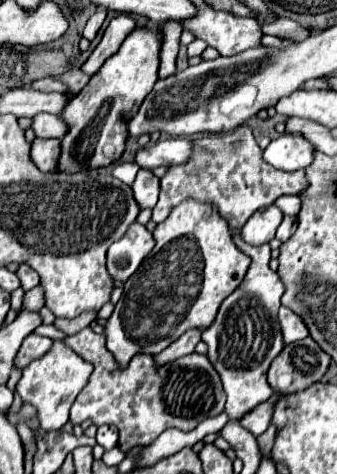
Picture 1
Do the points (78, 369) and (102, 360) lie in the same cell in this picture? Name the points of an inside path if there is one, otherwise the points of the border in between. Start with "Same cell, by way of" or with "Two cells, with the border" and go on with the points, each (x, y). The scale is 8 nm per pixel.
Two cells, with the border (63, 340), (84, 361), (93, 365), (92, 375), (90, 375), (88, 384), (80, 391), (74, 404), (71, 406), (69, 423)

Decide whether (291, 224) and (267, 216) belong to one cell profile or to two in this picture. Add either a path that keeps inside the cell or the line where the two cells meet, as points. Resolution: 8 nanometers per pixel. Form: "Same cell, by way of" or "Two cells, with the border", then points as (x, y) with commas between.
Two cells, with the border (275, 238), (277, 228), (281, 224), (285, 215)

